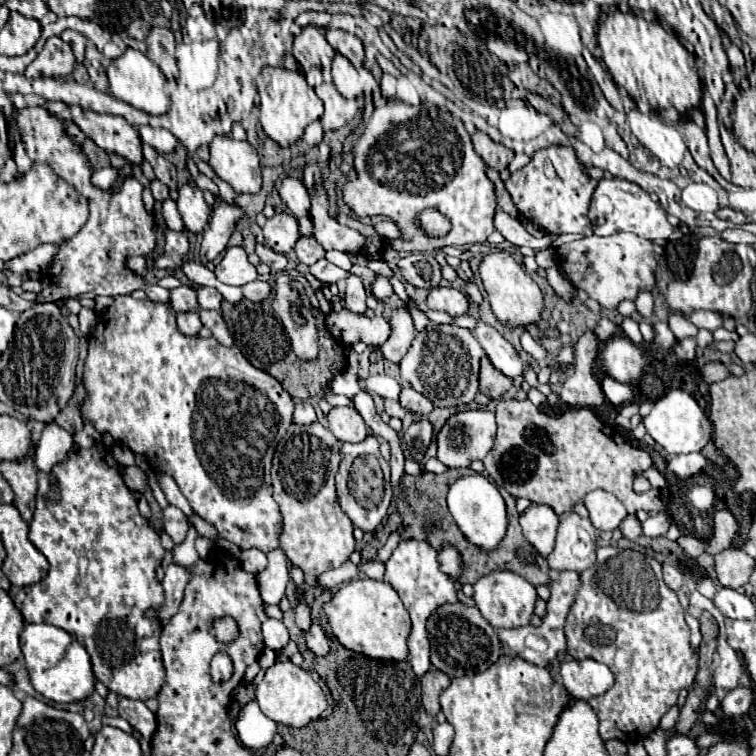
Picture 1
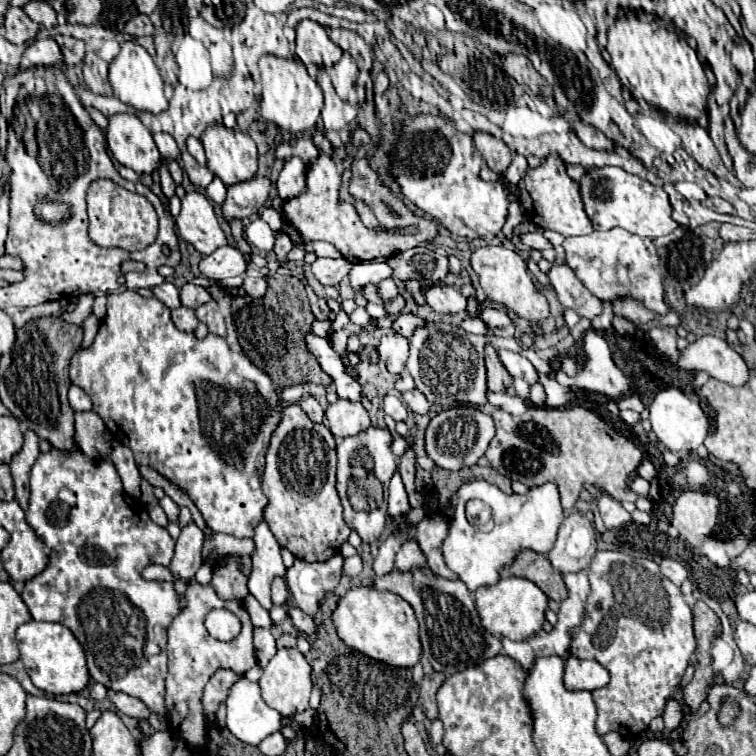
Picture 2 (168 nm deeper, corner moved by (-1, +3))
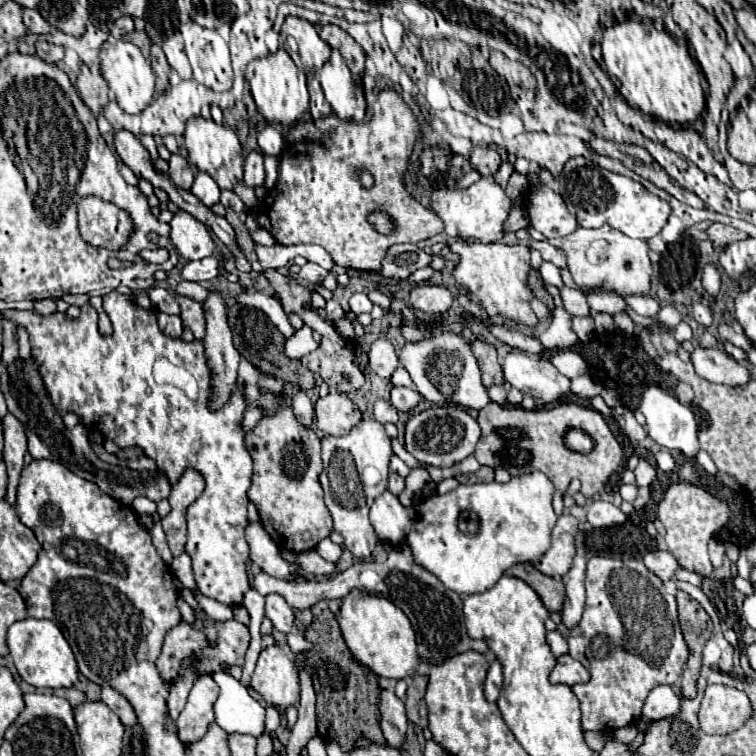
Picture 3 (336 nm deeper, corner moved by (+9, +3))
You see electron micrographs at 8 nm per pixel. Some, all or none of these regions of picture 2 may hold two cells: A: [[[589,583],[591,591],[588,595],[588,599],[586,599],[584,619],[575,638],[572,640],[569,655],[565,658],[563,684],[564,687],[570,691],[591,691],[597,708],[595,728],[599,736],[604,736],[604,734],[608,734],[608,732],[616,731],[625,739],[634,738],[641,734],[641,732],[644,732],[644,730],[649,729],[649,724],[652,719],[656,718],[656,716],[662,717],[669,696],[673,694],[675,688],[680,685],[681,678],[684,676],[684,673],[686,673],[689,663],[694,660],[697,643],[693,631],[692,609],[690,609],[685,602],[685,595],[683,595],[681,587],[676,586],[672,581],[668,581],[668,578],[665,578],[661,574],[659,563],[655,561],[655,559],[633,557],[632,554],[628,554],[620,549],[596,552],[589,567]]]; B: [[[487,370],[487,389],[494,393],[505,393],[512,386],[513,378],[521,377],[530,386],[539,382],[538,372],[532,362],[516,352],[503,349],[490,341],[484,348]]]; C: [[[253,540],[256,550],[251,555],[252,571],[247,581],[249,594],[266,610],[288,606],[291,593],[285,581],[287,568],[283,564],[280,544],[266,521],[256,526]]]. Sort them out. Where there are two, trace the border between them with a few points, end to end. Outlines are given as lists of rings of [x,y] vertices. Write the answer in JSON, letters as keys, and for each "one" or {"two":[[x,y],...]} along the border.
{"A":{"two":[[569,655],[595,659],[608,673],[609,679],[602,687],[590,690]]},"B":{"two":[[498,347],[496,349],[498,357],[505,369],[513,377]]},"C":{"two":[[284,577],[277,576],[270,584],[270,599],[273,606]]}}

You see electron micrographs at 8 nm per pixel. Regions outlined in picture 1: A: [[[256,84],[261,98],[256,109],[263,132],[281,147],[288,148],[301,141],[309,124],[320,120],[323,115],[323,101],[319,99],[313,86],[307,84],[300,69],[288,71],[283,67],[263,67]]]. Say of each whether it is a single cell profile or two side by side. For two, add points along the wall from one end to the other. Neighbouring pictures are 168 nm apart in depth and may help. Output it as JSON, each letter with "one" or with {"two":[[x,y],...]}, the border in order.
{"A":"one"}

